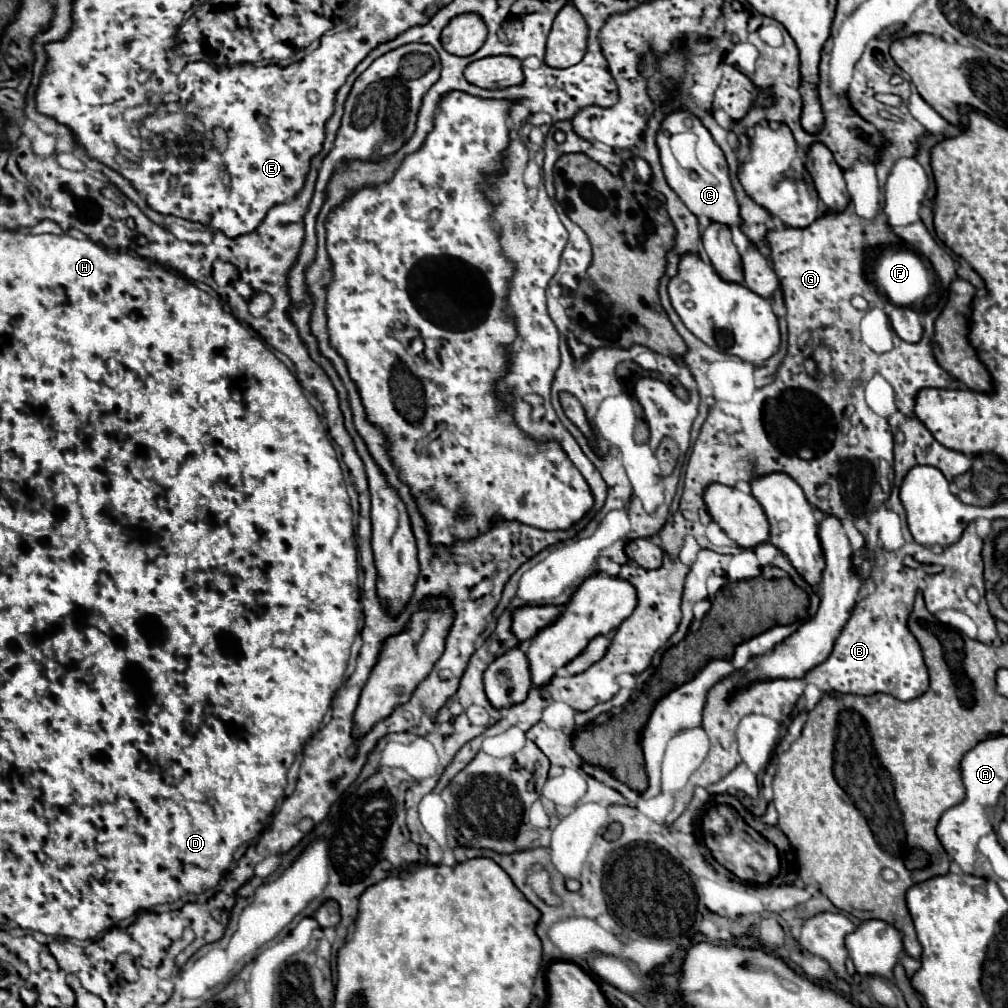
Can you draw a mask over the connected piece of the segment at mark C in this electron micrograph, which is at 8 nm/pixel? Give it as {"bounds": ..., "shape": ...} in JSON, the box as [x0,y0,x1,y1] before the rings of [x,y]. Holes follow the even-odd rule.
{"bounds":[656,110,740,226],"shape":[[[688,110],[670,112],[670,122],[662,122],[662,130],[656,136],[656,144],[658,144],[658,150],[660,150],[660,164],[662,164],[666,182],[680,196],[680,200],[690,208],[690,212],[694,212],[698,218],[708,218],[708,220],[722,222],[722,224],[728,224],[728,226],[740,226],[738,202],[736,202],[736,196],[734,196],[734,190],[732,190],[732,184],[730,184],[730,178],[728,178],[726,158],[724,158],[720,146],[710,136],[708,128],[694,114],[690,114]],[[664,130],[668,132],[668,136],[672,136],[676,132],[688,132],[688,130],[698,136],[698,162],[706,170],[704,174],[698,174],[696,170],[682,168],[678,164],[678,160],[674,158],[674,154],[670,150],[670,144],[668,144],[670,138],[664,134]]]}

